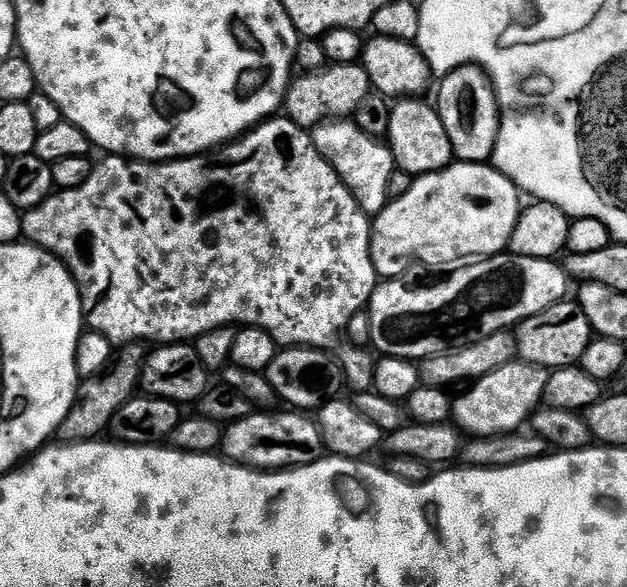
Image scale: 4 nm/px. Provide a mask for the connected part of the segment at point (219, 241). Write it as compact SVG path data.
M288 118L270 119L268 122L262 123L260 126L244 133L240 138L216 149L208 154L199 156L186 156L180 160L171 160L168 162L142 162L132 158L123 156L115 156L112 154L104 157L102 164L98 163L94 167L93 172L87 178L87 182L83 182L83 186L78 188L66 188L64 190L54 191L45 199L38 208L28 209L21 217L21 230L24 239L30 244L37 245L44 252L50 252L52 256L56 256L58 260L65 263L69 273L73 276L73 280L77 284L77 289L81 295L81 314L84 323L90 329L99 334L103 334L103 338L107 338L114 346L124 346L134 342L146 342L145 340L157 340L158 345L176 344L178 342L193 342L198 336L207 334L216 328L227 328L230 326L248 326L250 328L262 328L267 330L267 334L271 334L271 338L279 346L300 346L302 348L320 348L322 350L333 350L340 340L346 335L349 323L354 314L362 311L368 305L369 299L379 287L379 277L373 259L369 253L369 237L371 235L371 220L366 216L363 209L357 205L355 198L347 190L347 186L343 186L343 182L339 178L339 174L335 174L335 170L331 170L331 166L321 157L319 150L315 150L313 145L313 137L304 128L300 128L294 120Z

